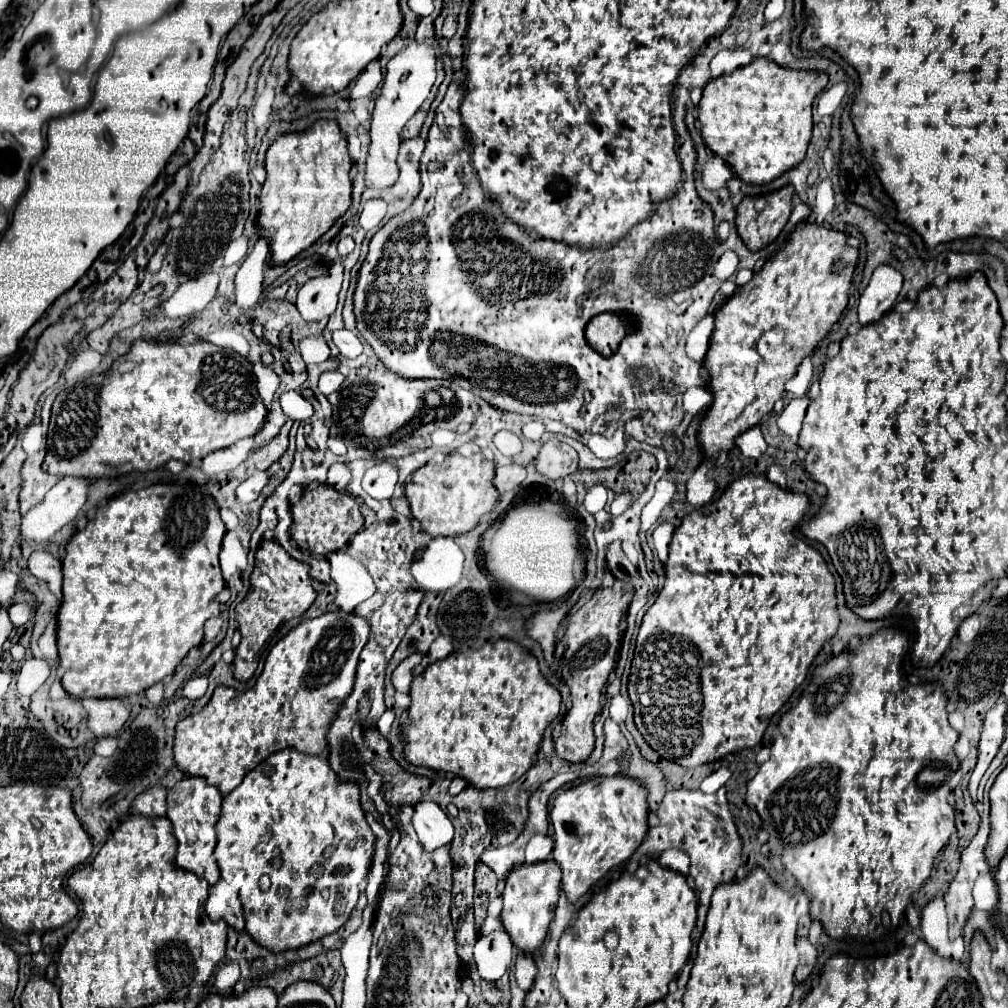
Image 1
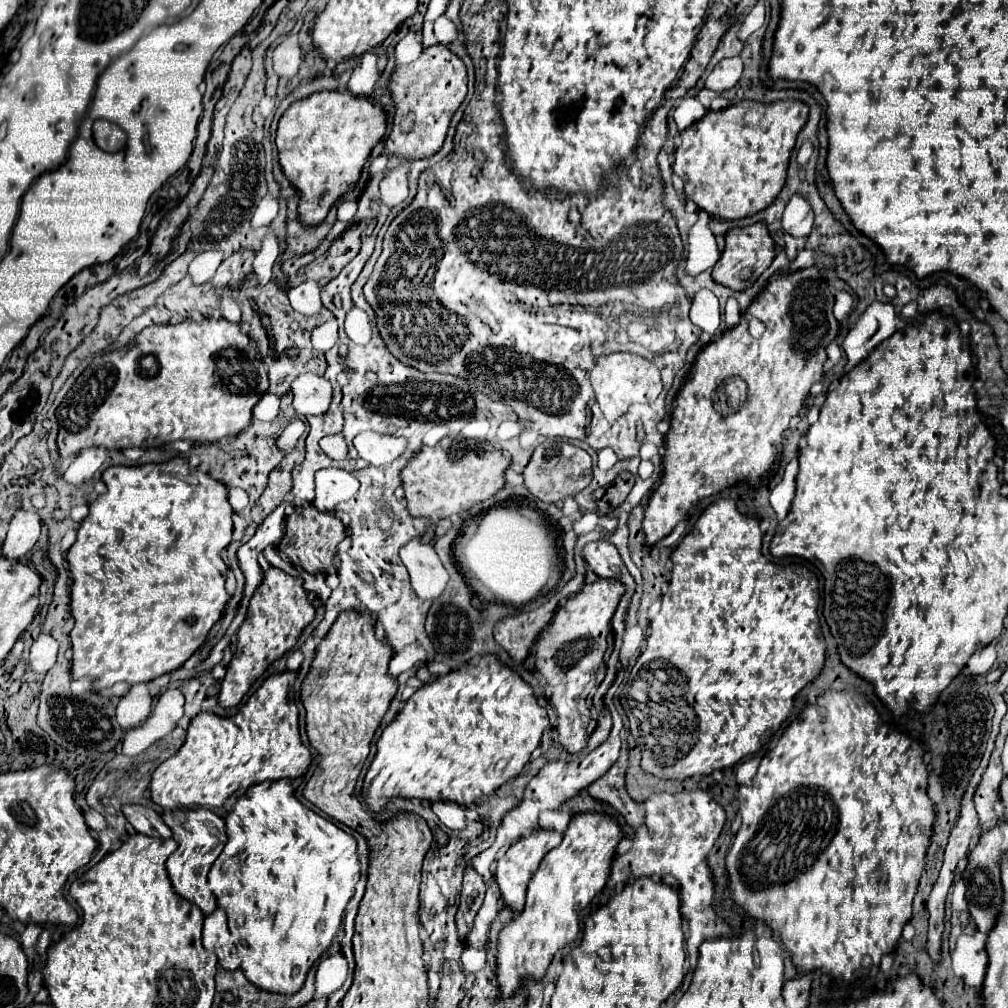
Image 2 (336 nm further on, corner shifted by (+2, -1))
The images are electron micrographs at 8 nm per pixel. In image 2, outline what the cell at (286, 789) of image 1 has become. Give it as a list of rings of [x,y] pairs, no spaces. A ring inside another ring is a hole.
[[[290,780],[262,782],[252,786],[236,808],[226,816],[228,842],[210,868],[208,886],[218,906],[226,910],[234,922],[234,936],[242,954],[242,970],[246,978],[260,990],[274,994],[296,994],[306,980],[310,966],[330,948],[332,938],[342,924],[342,914],[354,886],[360,878],[356,840],[336,824],[302,806],[292,794]]]

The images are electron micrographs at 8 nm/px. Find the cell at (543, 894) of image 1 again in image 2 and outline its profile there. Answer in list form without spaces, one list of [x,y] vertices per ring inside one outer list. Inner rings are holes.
[[[536,830],[534,834],[528,834],[526,838],[520,838],[518,842],[514,842],[506,854],[498,860],[496,872],[494,872],[494,880],[500,886],[502,898],[504,902],[514,910],[514,912],[522,912],[524,908],[524,900],[526,900],[526,886],[530,882],[530,878],[534,876],[534,872],[538,870],[542,858],[562,842],[562,834],[554,832],[554,830]]]

